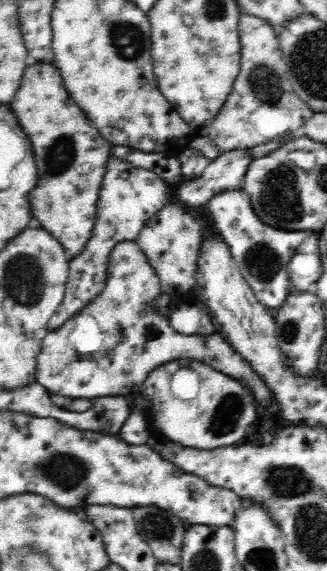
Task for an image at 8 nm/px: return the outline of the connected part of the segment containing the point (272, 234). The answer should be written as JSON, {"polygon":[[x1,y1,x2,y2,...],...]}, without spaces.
{"polygon":[[243,189,222,190,206,202,214,219,216,231,225,241,236,267,253,290,255,298,267,308,282,306,290,290,288,264,296,248,307,238,306,230,276,230,268,228,254,214,250,197]]}

